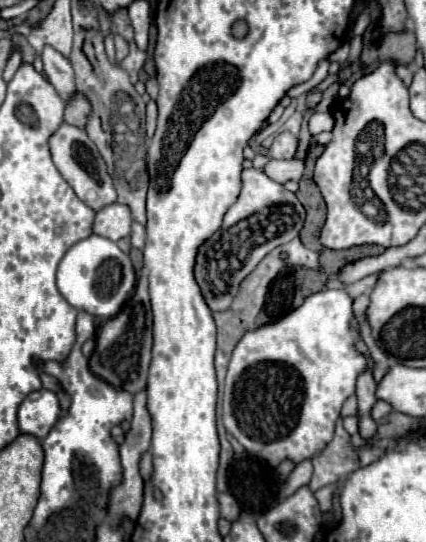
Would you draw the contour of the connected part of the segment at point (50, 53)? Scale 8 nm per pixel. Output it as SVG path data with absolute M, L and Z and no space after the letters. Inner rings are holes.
M46 45L42 49L42 63L44 63L44 73L48 75L50 83L56 87L62 99L70 99L72 93L76 93L74 85L74 71L70 61L58 53L54 47Z

